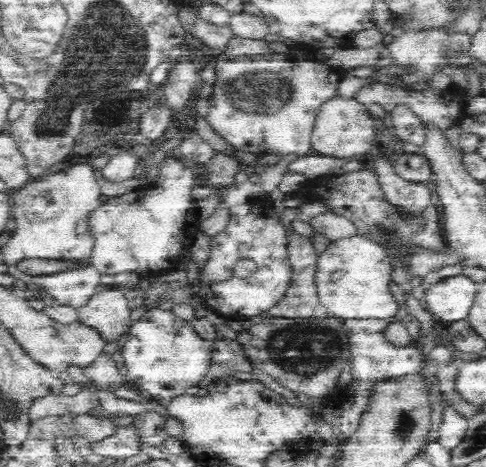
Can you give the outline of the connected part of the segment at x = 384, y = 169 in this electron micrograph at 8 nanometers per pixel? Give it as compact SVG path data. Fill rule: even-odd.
M377 157L373 161L373 177L379 181L381 199L385 205L393 207L399 217L407 221L421 217L423 211L431 205L431 189L427 183L407 183L393 169L393 157Z

